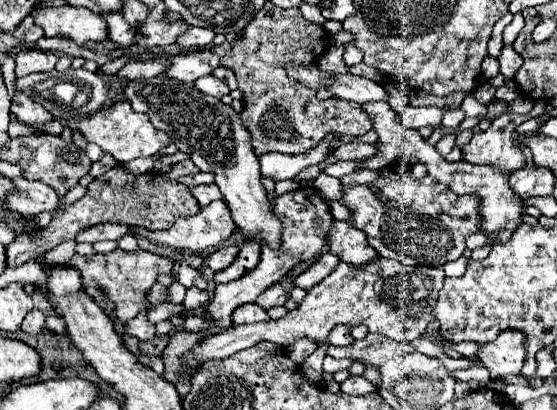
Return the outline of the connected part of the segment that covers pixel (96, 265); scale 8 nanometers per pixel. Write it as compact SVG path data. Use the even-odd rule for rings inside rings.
M112 250L108 254L96 254L96 256L80 256L74 254L74 258L68 262L68 266L78 268L82 274L82 284L88 286L88 294L102 306L102 300L96 292L96 288L104 288L110 296L110 300L116 304L116 314L122 322L134 318L140 310L144 310L144 292L156 284L158 274L168 274L174 268L174 262L170 258L156 256L146 250Z

